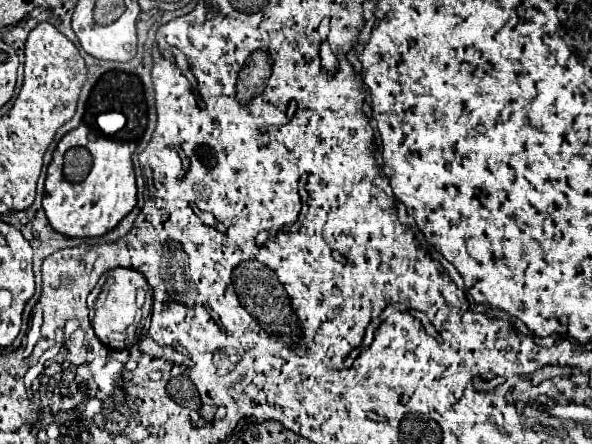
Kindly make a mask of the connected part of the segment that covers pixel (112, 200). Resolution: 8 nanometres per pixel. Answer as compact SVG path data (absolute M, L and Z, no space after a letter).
M83 124L68 132L58 142L54 152L62 152L62 156L64 156L64 152L68 148L84 146L92 154L92 160L94 160L88 178L80 184L70 184L62 176L62 160L52 160L50 166L48 166L48 174L46 174L46 198L42 198L42 208L46 212L46 218L48 218L50 226L60 234L66 234L66 236L72 236L72 238L76 238L76 236L78 238L104 236L106 232L114 230L118 226L118 222L124 216L128 216L132 212L132 208L136 206L136 182L134 182L134 168L132 168L132 154L136 150L136 144L134 144L134 140L114 140L114 136L98 136L96 140L92 140L92 130L90 130L90 138L82 142L81 131L83 131Z

